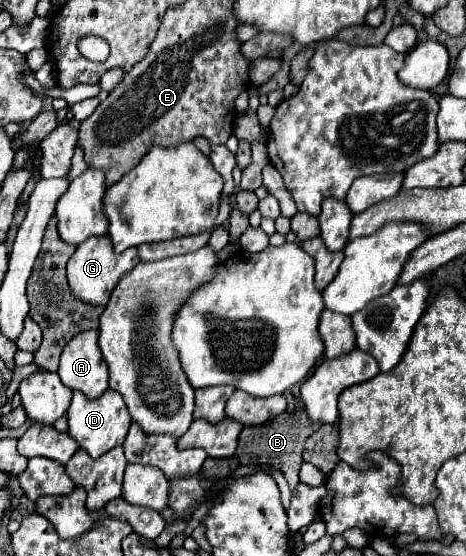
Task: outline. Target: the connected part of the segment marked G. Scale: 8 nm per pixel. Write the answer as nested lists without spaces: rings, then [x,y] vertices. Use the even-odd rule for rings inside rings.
[[[102,236],[102,238],[90,238],[90,242],[84,242],[82,246],[76,248],[74,256],[68,262],[68,286],[74,298],[82,300],[84,304],[92,304],[92,306],[104,306],[112,294],[112,290],[116,288],[116,284],[120,282],[120,278],[124,274],[128,274],[136,264],[138,264],[138,252],[134,250],[126,250],[126,254],[118,254],[118,258],[114,258],[114,252],[110,250],[110,238]]]

